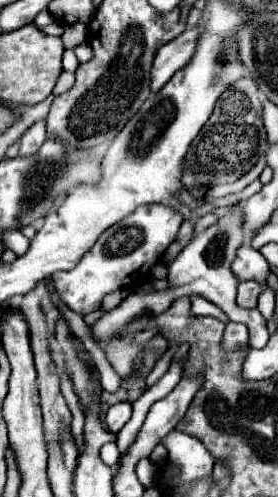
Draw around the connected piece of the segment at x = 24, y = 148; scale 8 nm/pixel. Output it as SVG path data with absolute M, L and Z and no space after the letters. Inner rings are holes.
M39 120L23 134L19 154L23 154L23 156L35 154L39 150L39 146L43 144L43 140L45 140L45 120Z

